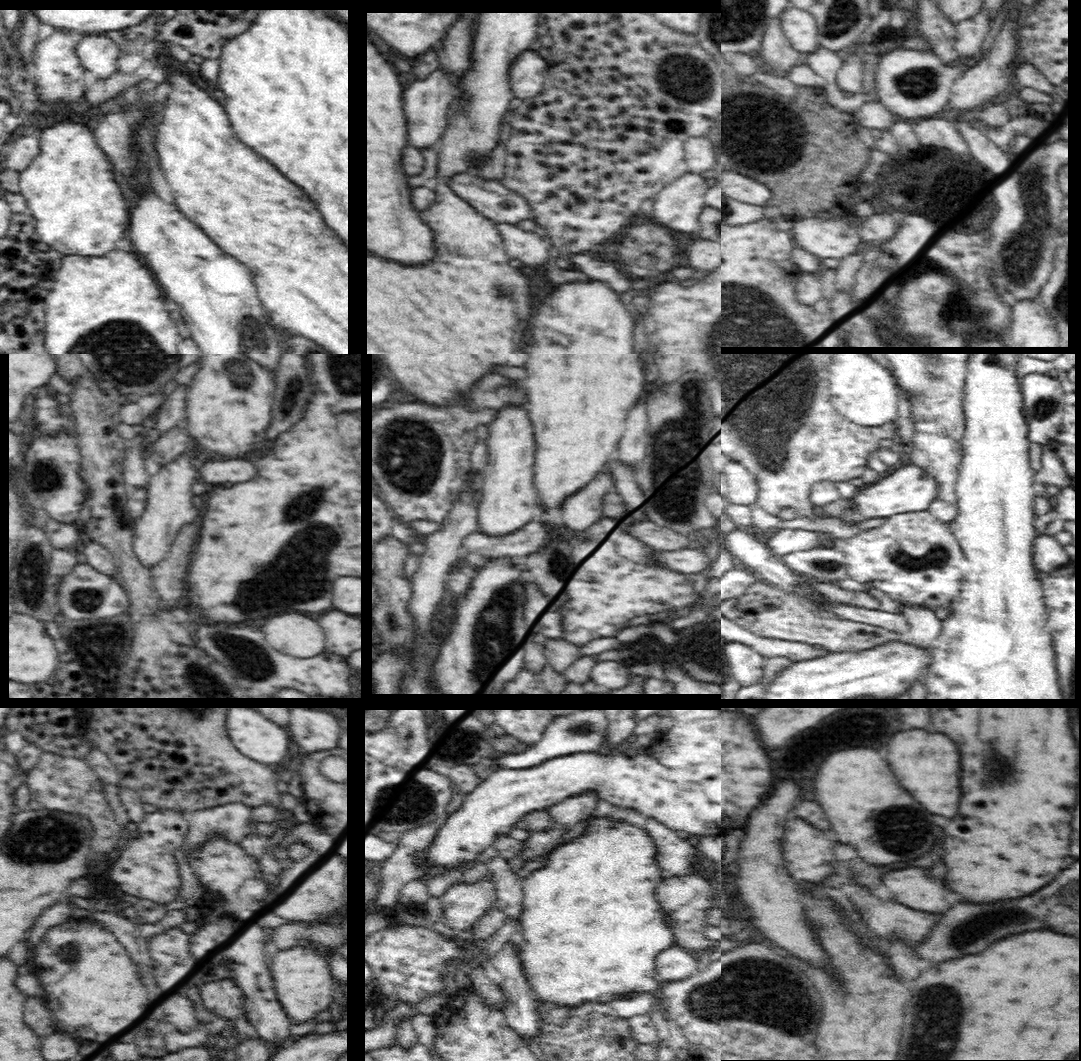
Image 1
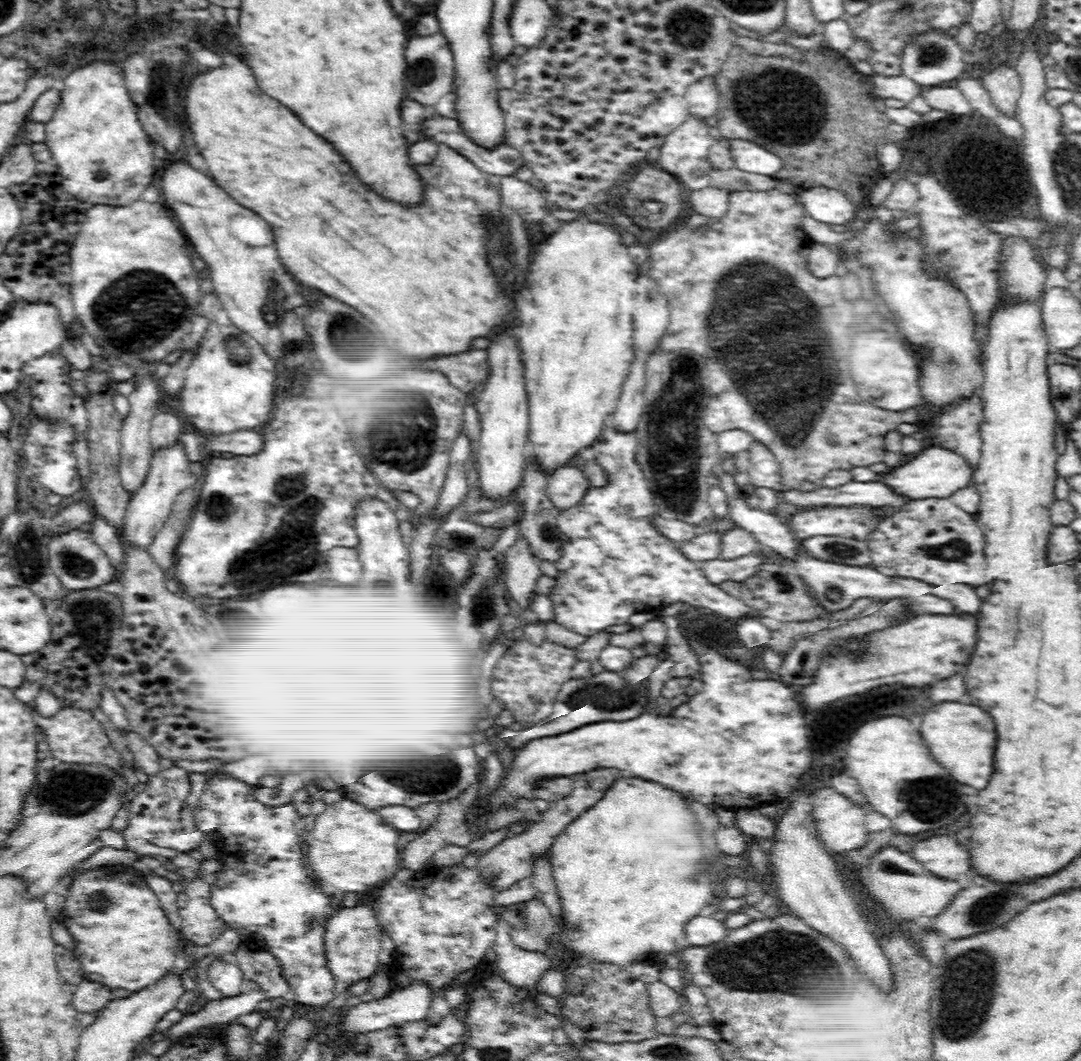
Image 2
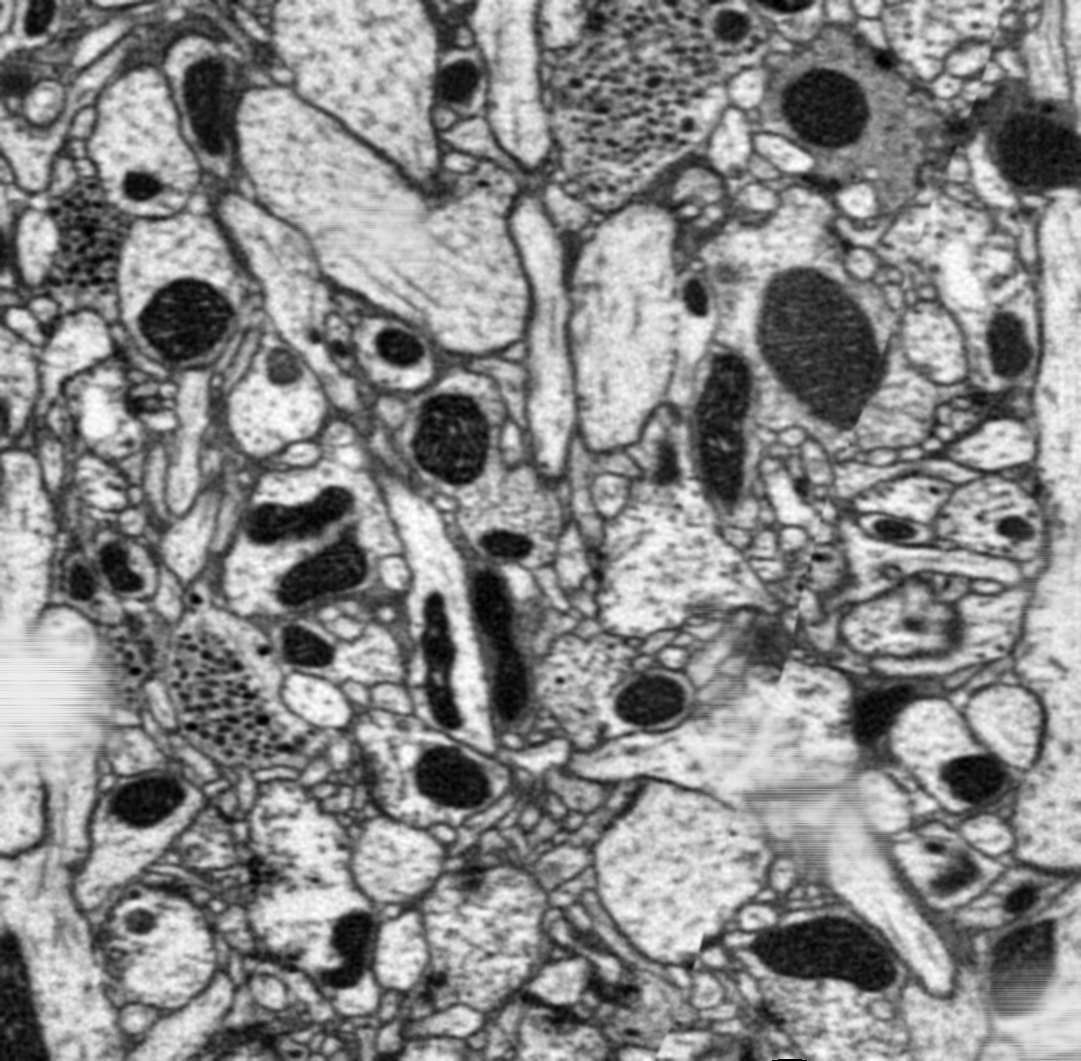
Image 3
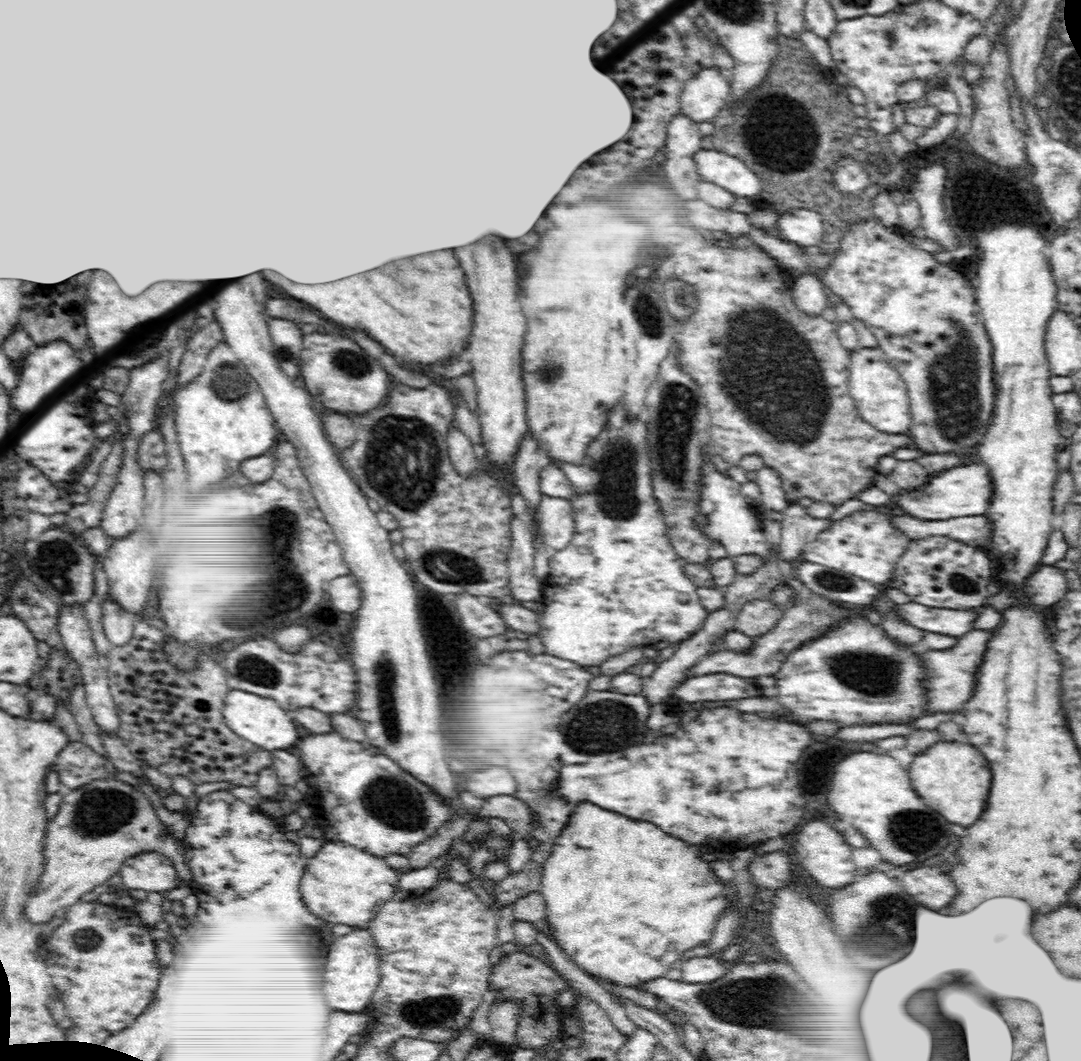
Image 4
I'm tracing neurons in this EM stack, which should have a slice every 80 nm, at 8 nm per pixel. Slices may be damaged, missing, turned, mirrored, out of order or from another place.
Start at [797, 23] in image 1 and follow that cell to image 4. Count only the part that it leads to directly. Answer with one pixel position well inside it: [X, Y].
[820, 17]

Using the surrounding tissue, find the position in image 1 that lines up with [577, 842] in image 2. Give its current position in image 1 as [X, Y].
[553, 875]

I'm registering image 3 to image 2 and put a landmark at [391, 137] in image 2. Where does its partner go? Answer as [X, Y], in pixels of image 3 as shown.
[427, 144]

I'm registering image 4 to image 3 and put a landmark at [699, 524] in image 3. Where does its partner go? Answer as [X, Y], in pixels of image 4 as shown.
[646, 551]

